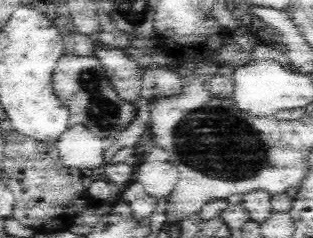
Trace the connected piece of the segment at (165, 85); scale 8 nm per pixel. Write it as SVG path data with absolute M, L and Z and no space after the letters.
M149 64L141 66L141 68L143 68L141 96L145 96L149 102L153 98L169 98L169 96L181 94L183 78L177 72L171 72L167 68L155 68Z

